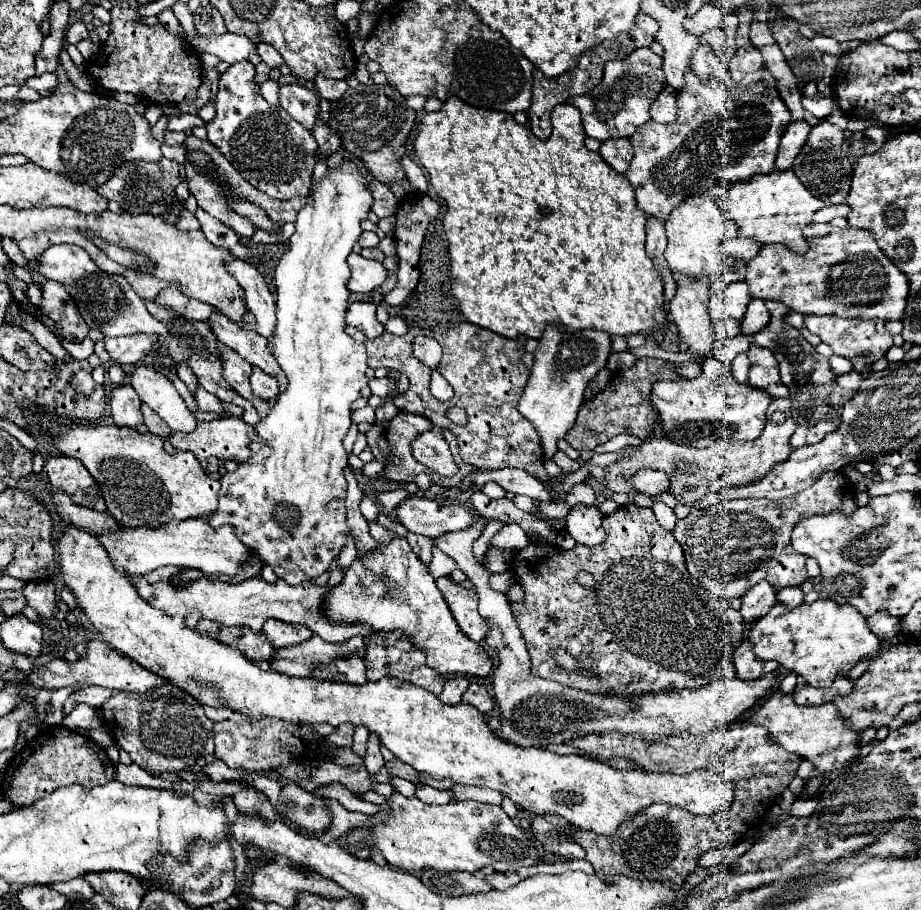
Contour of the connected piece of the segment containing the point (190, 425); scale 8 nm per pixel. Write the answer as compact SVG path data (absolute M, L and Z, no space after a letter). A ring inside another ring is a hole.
M136 366L130 384L140 400L148 404L174 432L192 432L196 428L194 414L186 408L182 396L162 372L150 366Z

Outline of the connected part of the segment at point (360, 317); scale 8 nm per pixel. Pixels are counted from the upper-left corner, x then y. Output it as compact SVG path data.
M356 301L349 305L346 324L358 328L366 338L382 336L384 326L376 320L376 304L371 301Z

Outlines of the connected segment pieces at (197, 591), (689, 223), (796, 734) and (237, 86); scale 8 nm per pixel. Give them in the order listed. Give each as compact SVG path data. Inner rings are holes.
M144 576L130 578L138 590L138 594L154 608L164 610L166 614L198 614L210 620L216 620L224 626L248 626L254 632L262 632L262 626L268 618L276 618L288 624L302 624L310 628L314 634L318 634L326 642L346 642L354 636L370 636L374 630L370 626L340 626L334 622L326 622L324 612L320 610L320 602L324 602L324 594L332 590L330 584L316 586L314 582L304 582L300 586L290 586L284 580L278 580L276 584L268 584L262 576L250 578L238 584L228 584L222 580L210 580L202 578L198 582L190 582L188 586L172 586L168 580L162 580L158 584L148 584Z
M719 180L712 190L704 190L702 194L694 194L692 198L686 198L676 212L670 214L666 222L666 236L668 236L668 248L666 248L666 260L670 270L686 274L686 276L700 276L706 274L712 280L722 276L726 272L726 266L720 258L720 244L726 238L736 238L736 228L728 218L724 218L722 210L716 204L716 198L726 194L734 186L733 181Z
M774 692L754 714L752 724L760 724L770 730L770 736L776 744L784 746L788 752L800 754L804 760L810 760L818 772L834 772L852 764L860 756L862 732L854 732L846 726L844 718L836 710L836 704L828 702L822 706L798 706L792 696L782 696Z
M248 60L230 66L222 74L216 96L216 118L206 124L208 142L212 142L212 146L216 146L260 192L278 200L308 196L318 144L304 126L290 118L286 110L272 106L262 98L254 76L256 70Z

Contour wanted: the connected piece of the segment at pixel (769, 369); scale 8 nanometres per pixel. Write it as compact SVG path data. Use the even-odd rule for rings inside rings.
M750 342L748 348L750 358L750 378L748 382L754 388L760 388L768 392L772 398L788 398L790 390L780 382L778 376L778 362L770 350L764 350L762 346L756 346L756 342Z

